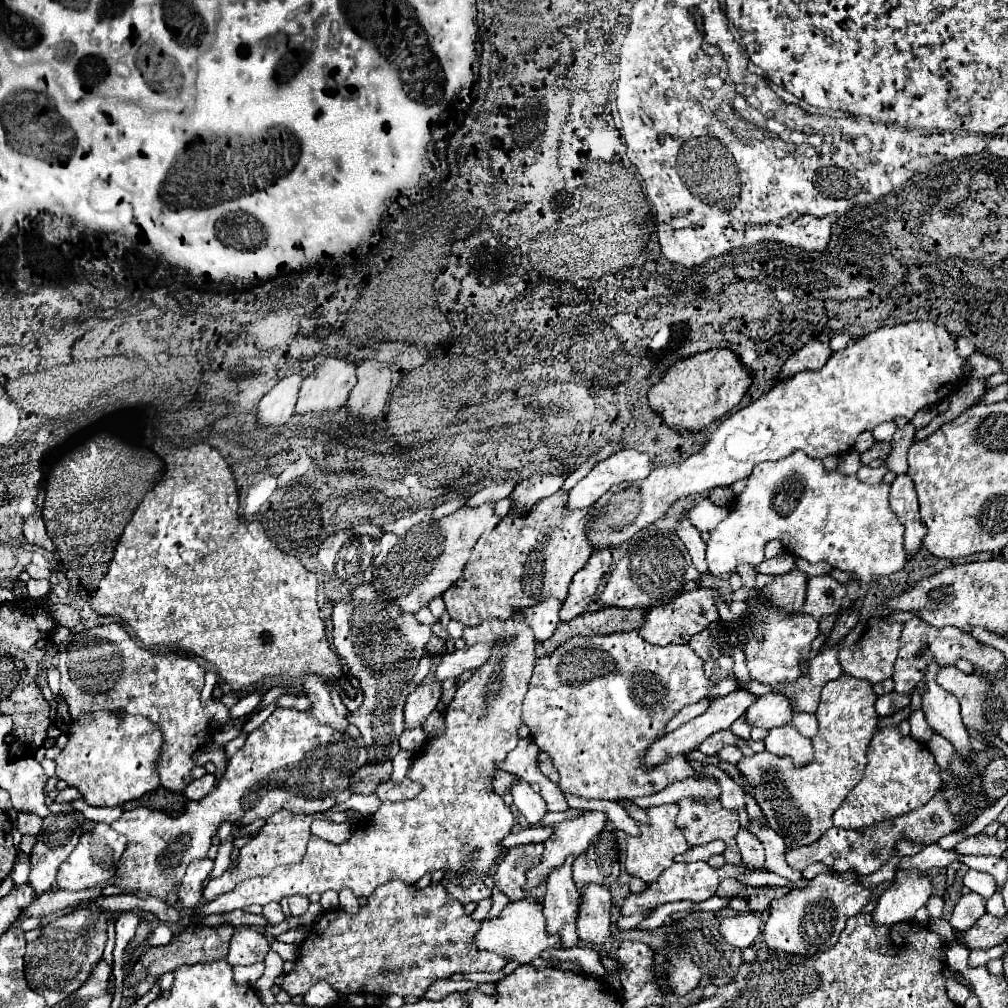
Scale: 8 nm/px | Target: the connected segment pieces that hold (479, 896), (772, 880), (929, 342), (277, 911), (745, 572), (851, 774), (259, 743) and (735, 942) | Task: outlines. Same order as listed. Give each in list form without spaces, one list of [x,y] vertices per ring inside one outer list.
[[[475,882],[471,888],[461,888],[461,886],[455,886],[455,884],[445,884],[445,888],[447,888],[447,892],[453,894],[463,906],[467,906],[467,904],[479,904],[481,900],[491,898],[491,890],[487,890],[483,882]]]
[[[753,872],[740,875],[737,880],[753,887],[781,886],[793,889],[793,885],[785,878],[771,872]]]
[[[927,320],[879,328],[867,334],[865,338],[857,340],[855,344],[849,344],[845,350],[835,352],[821,370],[799,372],[797,376],[779,382],[759,400],[723,418],[719,428],[711,434],[709,442],[697,454],[689,456],[679,464],[657,466],[649,472],[647,478],[633,484],[623,484],[601,496],[587,520],[587,540],[593,544],[593,552],[599,548],[615,550],[629,542],[639,530],[663,518],[677,500],[693,494],[703,494],[717,486],[731,486],[733,482],[747,478],[751,470],[763,460],[781,460],[791,456],[795,450],[803,450],[811,458],[825,458],[831,454],[839,456],[853,448],[861,432],[873,430],[877,424],[895,420],[897,416],[905,416],[911,420],[925,406],[937,404],[947,398],[963,380],[961,366],[963,358],[955,352],[955,340],[943,326],[937,326]]]
[[[271,902],[269,906],[263,906],[263,914],[261,914],[271,926],[275,926],[275,924],[281,924],[283,920],[285,920],[285,916],[283,916],[283,912],[281,912],[281,906],[277,904],[277,902]]]
[[[739,566],[737,568],[737,574],[741,574],[741,578],[743,578],[743,584],[747,586],[747,588],[757,588],[757,584],[755,584],[755,570],[751,568],[751,566]]]
[[[843,674],[837,680],[827,682],[821,692],[821,702],[815,712],[819,720],[819,732],[813,736],[815,758],[811,764],[803,768],[795,768],[787,758],[777,758],[775,754],[769,754],[767,750],[761,754],[753,754],[751,758],[741,758],[741,762],[737,764],[739,772],[745,774],[749,782],[755,786],[757,804],[763,808],[769,826],[785,840],[787,848],[807,846],[809,842],[815,842],[827,828],[831,828],[833,812],[839,808],[845,796],[853,790],[853,786],[857,786],[857,782],[861,780],[861,774],[865,770],[865,750],[877,726],[875,700],[877,700],[877,694],[873,692],[867,680],[857,680],[853,676]]]
[[[277,708],[257,730],[253,730],[253,732],[247,736],[243,748],[239,748],[239,750],[233,754],[233,758],[231,758],[229,764],[227,764],[225,774],[217,780],[217,784],[213,786],[213,790],[211,790],[207,796],[203,796],[201,800],[185,800],[183,812],[181,812],[181,814],[169,814],[169,812],[165,812],[165,810],[135,808],[135,810],[131,810],[131,812],[123,812],[123,816],[111,824],[111,828],[113,828],[115,832],[119,832],[119,834],[123,834],[123,836],[127,838],[127,848],[125,848],[125,852],[123,852],[119,864],[117,864],[117,870],[115,870],[115,874],[113,874],[113,882],[115,882],[117,888],[121,888],[121,890],[125,890],[125,892],[131,892],[131,894],[147,894],[147,898],[163,898],[163,900],[165,900],[167,894],[169,894],[175,886],[181,884],[187,866],[189,866],[193,860],[205,858],[205,856],[207,856],[207,850],[209,850],[209,846],[211,846],[211,840],[213,840],[213,836],[217,836],[217,832],[219,832],[219,828],[221,828],[221,824],[223,824],[223,820],[229,820],[231,824],[251,824],[251,822],[255,822],[255,820],[265,820],[265,818],[269,818],[269,814],[273,814],[273,812],[277,812],[277,810],[283,810],[283,808],[285,808],[285,810],[291,810],[291,812],[325,812],[325,810],[329,810],[329,806],[335,804],[337,794],[341,794],[343,790],[347,790],[351,774],[353,774],[357,768],[361,768],[365,762],[367,762],[367,748],[365,748],[365,744],[363,744],[361,738],[359,738],[359,740],[353,740],[349,734],[339,734],[339,732],[333,730],[331,726],[325,726],[325,724],[317,722],[317,720],[315,720],[311,714],[307,714],[307,712],[301,712],[301,710],[295,710],[295,708]]]
[[[755,912],[749,914],[737,914],[733,918],[725,918],[721,920],[719,926],[719,934],[723,936],[723,940],[731,946],[737,946],[741,950],[749,948],[753,944],[753,940],[757,938],[761,928],[761,918]]]

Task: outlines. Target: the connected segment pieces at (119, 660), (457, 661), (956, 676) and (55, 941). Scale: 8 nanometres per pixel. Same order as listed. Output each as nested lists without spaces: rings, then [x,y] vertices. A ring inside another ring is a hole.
[[[103,624],[79,632],[73,630],[59,656],[59,672],[61,672],[61,696],[67,702],[69,714],[75,722],[83,714],[95,714],[95,712],[111,712],[125,716],[141,714],[161,730],[163,746],[159,752],[159,760],[155,762],[155,770],[159,774],[161,786],[165,786],[171,792],[181,792],[191,782],[189,772],[195,766],[191,762],[191,754],[211,740],[209,734],[215,732],[215,726],[221,726],[229,720],[229,708],[225,708],[219,700],[207,700],[205,704],[199,702],[199,694],[205,682],[203,680],[205,668],[197,664],[197,660],[171,650],[165,654],[157,654],[147,648],[141,648],[135,642],[135,638],[131,638],[129,632],[119,624]],[[209,718],[215,720],[213,726],[209,726]]]
[[[473,646],[473,648],[463,648],[463,650],[455,650],[455,652],[445,652],[441,656],[439,666],[433,672],[433,678],[437,682],[445,682],[449,678],[457,678],[467,670],[475,670],[481,662],[485,662],[485,658],[489,656],[489,650],[493,646]]]
[[[945,666],[945,668],[941,668],[941,670],[937,672],[937,684],[943,686],[947,692],[951,692],[951,694],[959,700],[959,704],[961,704],[961,718],[963,718],[963,724],[965,724],[967,728],[975,728],[975,730],[983,732],[989,740],[1001,742],[1001,740],[995,738],[995,734],[991,732],[991,722],[989,722],[989,718],[985,716],[987,708],[985,708],[985,700],[983,700],[983,698],[985,698],[985,692],[987,692],[987,688],[989,688],[989,680],[987,680],[985,676],[965,674],[965,672],[961,672],[959,668],[955,668],[955,666]]]
[[[77,908],[71,914],[59,916],[55,922],[41,926],[37,940],[27,944],[25,978],[31,990],[37,990],[47,1002],[55,1006],[63,998],[79,990],[91,976],[93,966],[101,960],[107,942],[107,914],[97,908]]]

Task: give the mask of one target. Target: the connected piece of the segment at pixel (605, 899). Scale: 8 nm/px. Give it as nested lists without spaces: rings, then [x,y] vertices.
[[[587,886],[581,892],[581,908],[577,918],[579,940],[597,950],[599,956],[609,956],[615,940],[611,934],[611,892],[607,886]]]

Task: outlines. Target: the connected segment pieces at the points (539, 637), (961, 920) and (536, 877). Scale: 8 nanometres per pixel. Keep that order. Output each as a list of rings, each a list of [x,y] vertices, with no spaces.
[[[549,598],[545,602],[539,602],[539,606],[531,606],[523,610],[527,616],[527,624],[535,634],[535,642],[543,642],[553,636],[559,624],[559,608],[561,608],[561,602],[555,598]]]
[[[969,892],[967,896],[963,896],[953,908],[953,914],[949,920],[951,926],[955,930],[967,930],[969,926],[973,926],[975,920],[985,914],[985,902],[987,900],[975,892]]]
[[[585,812],[573,820],[565,820],[555,826],[555,834],[543,844],[545,852],[533,870],[527,874],[527,888],[535,888],[549,878],[549,874],[563,866],[567,856],[581,856],[587,852],[589,842],[603,830],[607,822],[605,812]]]

